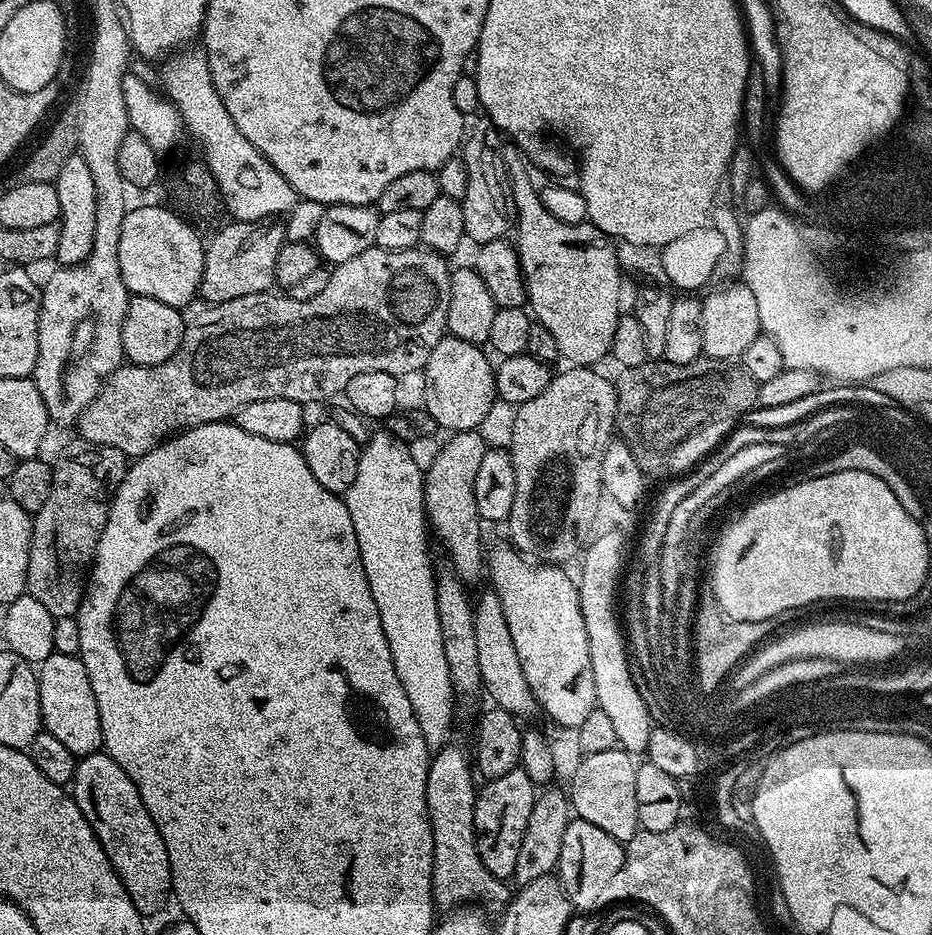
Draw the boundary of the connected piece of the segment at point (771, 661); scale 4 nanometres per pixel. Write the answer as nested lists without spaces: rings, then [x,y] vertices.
[[[828,620],[825,624],[804,624],[801,628],[786,633],[785,636],[773,635],[751,656],[745,656],[740,661],[736,671],[730,677],[733,693],[739,694],[742,690],[746,690],[772,668],[795,660],[837,660],[841,666],[848,666],[848,664],[872,666],[872,656],[866,656],[866,634],[870,634],[870,626],[867,623],[847,624],[844,620]]]

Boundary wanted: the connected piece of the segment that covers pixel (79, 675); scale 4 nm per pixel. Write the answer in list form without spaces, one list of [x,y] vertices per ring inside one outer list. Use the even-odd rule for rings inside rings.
[[[53,652],[38,664],[38,679],[43,731],[54,734],[54,738],[60,739],[78,758],[101,751],[104,739],[98,718],[98,702],[86,674],[86,666],[79,656]]]

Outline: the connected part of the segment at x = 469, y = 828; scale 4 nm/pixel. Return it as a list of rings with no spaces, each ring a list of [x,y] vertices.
[[[449,742],[431,757],[426,774],[426,806],[428,817],[432,827],[434,838],[434,866],[432,867],[432,901],[437,909],[452,910],[457,906],[468,906],[475,902],[482,904],[507,905],[510,900],[510,891],[501,877],[490,874],[486,866],[482,866],[482,858],[478,858],[478,842],[474,830],[474,806],[476,805],[476,793],[478,784],[472,781],[474,777],[474,764],[468,756],[459,748],[455,742]]]

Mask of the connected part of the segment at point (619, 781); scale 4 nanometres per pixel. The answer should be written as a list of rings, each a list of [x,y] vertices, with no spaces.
[[[617,746],[610,750],[602,750],[598,754],[587,754],[583,757],[578,772],[570,780],[570,803],[571,811],[577,817],[586,822],[594,822],[598,830],[606,830],[615,840],[627,842],[640,828],[638,818],[638,802],[634,798],[634,774],[636,773],[637,761],[633,753],[625,752]]]

